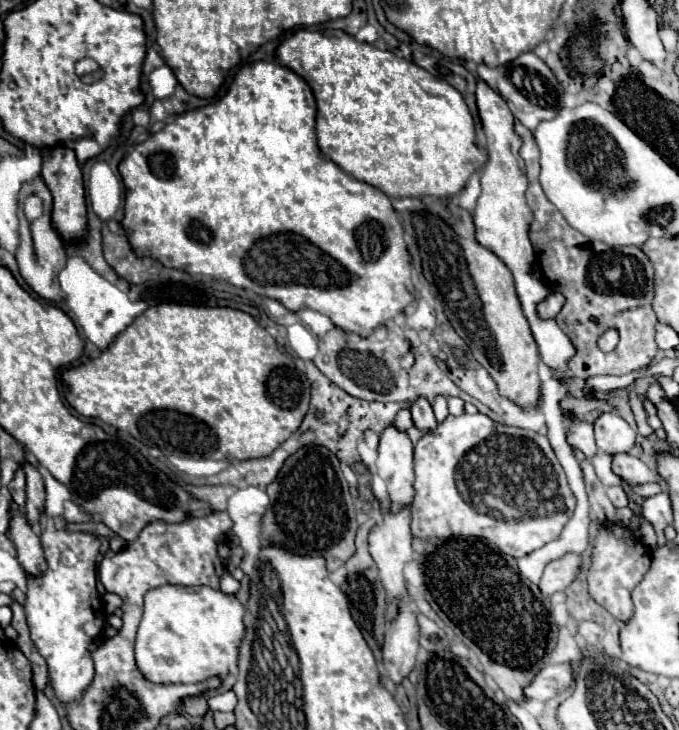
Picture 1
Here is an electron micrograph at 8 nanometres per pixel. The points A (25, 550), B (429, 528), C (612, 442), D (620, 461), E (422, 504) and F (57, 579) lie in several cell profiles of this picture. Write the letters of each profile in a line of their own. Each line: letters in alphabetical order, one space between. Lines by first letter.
A
B E
C
D
F

